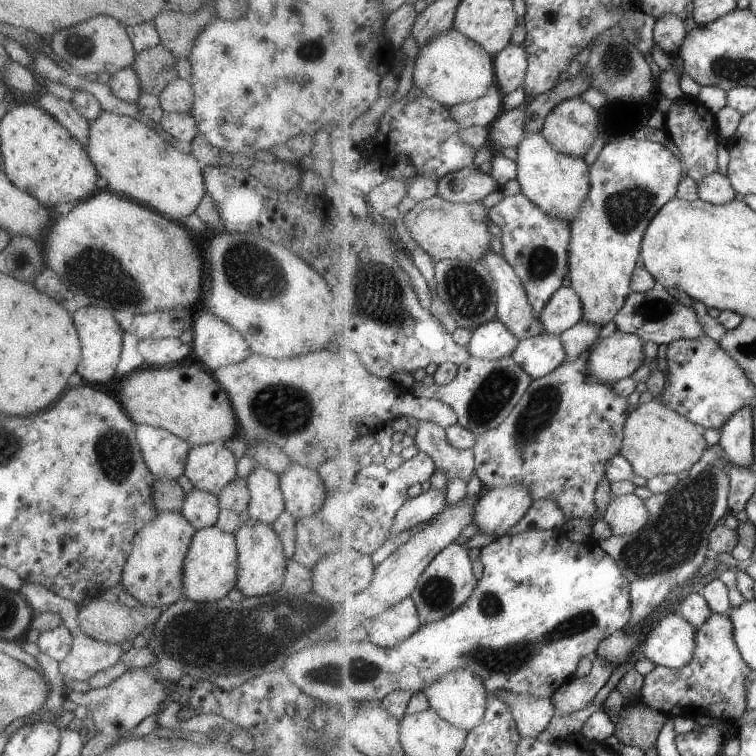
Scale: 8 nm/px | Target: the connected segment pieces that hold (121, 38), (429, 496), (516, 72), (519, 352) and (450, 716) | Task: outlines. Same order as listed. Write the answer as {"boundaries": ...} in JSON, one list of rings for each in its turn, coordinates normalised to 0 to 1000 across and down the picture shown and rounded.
{"boundaries":[[[[126,21],[126,24],[118,24],[118,26],[111,26],[94,34],[94,37],[89,37],[89,40],[67,44],[65,58],[74,74],[73,78],[90,93],[110,101],[115,95],[123,95],[128,99],[134,95],[147,98],[173,87],[180,73],[165,38],[167,36],[156,26],[149,26],[144,21]]],[[[566,647],[560,653],[542,659],[538,665],[530,671],[525,680],[516,704],[516,712],[528,709],[537,701],[548,704],[554,696],[570,690],[581,679],[585,679],[591,669],[589,648]]],[[[692,58],[669,61],[655,74],[656,110],[665,124],[692,114],[698,97],[698,77]]],[[[724,439],[688,451],[688,458],[684,459],[677,472],[706,501],[731,492],[751,474],[741,444]]],[[[597,888],[585,898],[577,901],[560,915],[565,919],[569,935],[575,938],[581,947],[603,958],[622,970],[632,962],[642,950],[646,938],[646,915],[636,896],[622,888]]]]}

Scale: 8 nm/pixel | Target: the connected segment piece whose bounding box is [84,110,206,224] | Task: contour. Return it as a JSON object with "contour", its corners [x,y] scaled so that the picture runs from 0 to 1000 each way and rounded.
{"contour":[[[134,146],[126,159],[116,161],[111,197],[146,253],[180,265],[238,296],[257,280],[272,255],[266,216],[246,197],[231,196],[177,156]]]}

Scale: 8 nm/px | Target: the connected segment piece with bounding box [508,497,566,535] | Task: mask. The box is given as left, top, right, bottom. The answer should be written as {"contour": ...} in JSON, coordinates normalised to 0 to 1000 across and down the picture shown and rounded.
{"contour":[[[733,657],[713,660],[700,677],[675,701],[672,706],[697,704],[705,700],[724,701],[742,698],[747,693],[747,679]]]}

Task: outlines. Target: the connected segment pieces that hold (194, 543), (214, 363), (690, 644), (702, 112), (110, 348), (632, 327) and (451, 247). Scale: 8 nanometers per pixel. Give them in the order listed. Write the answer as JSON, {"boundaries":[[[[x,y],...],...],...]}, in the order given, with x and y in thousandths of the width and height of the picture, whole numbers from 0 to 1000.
{"boundaries":[[[[284,694],[261,700],[242,739],[242,791],[263,799],[290,794],[312,775],[312,757],[312,717],[308,705],[295,704]]],[[[269,410],[269,415],[263,415],[255,423],[254,442],[255,468],[258,474],[266,476],[267,484],[275,492],[308,480],[317,480],[333,467],[325,450],[308,433],[274,410]]],[[[888,811],[864,825],[848,864],[868,880],[892,885],[909,881],[921,861],[923,829],[903,813]]],[[[901,134],[893,136],[880,152],[880,172],[884,183],[896,193],[902,204],[909,233],[925,242],[933,234],[952,228],[950,213],[954,185],[948,175],[947,152],[930,136],[922,134]]],[[[126,405],[103,407],[93,417],[104,446],[107,476],[102,480],[101,492],[118,508],[139,508],[151,497],[161,462],[157,440],[163,438],[143,409]]],[[[869,374],[864,384],[854,388],[835,388],[825,406],[812,421],[816,433],[828,440],[843,440],[852,451],[861,450],[872,455],[889,454],[898,448],[926,448],[930,431],[919,410],[906,405],[890,388],[886,388],[874,374]]],[[[575,258],[552,267],[533,286],[544,313],[577,347],[583,343],[639,345],[653,313],[647,304],[647,291],[651,294],[647,278],[638,266],[601,269]]]]}

